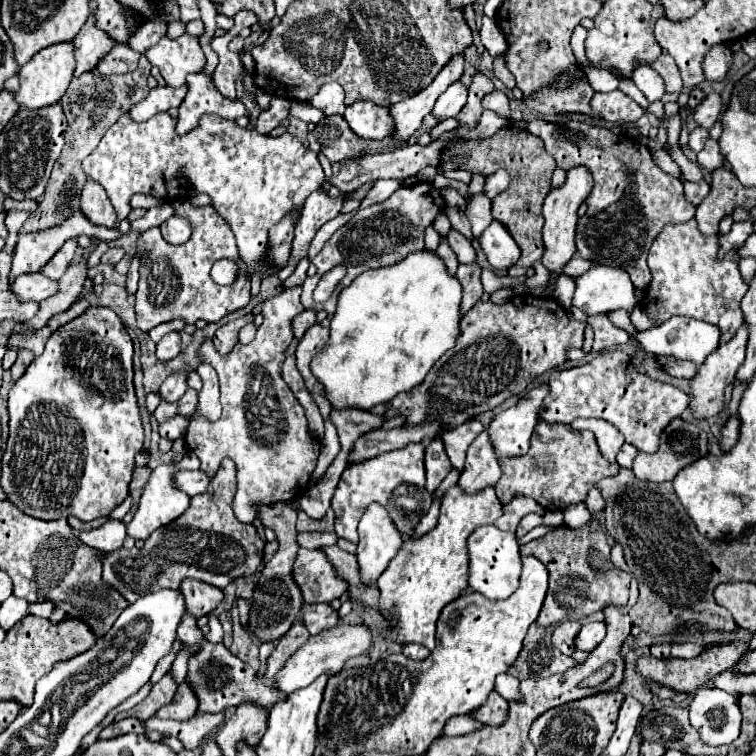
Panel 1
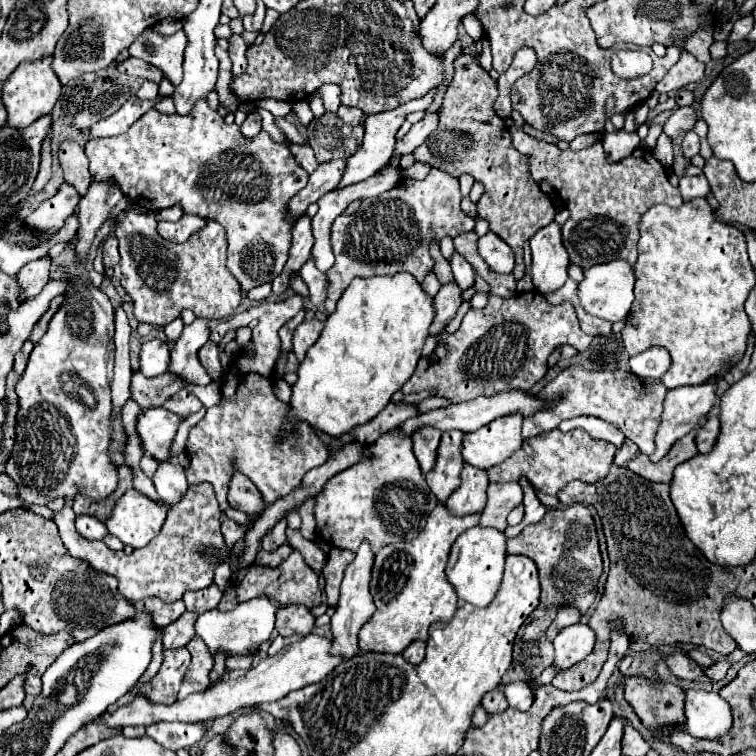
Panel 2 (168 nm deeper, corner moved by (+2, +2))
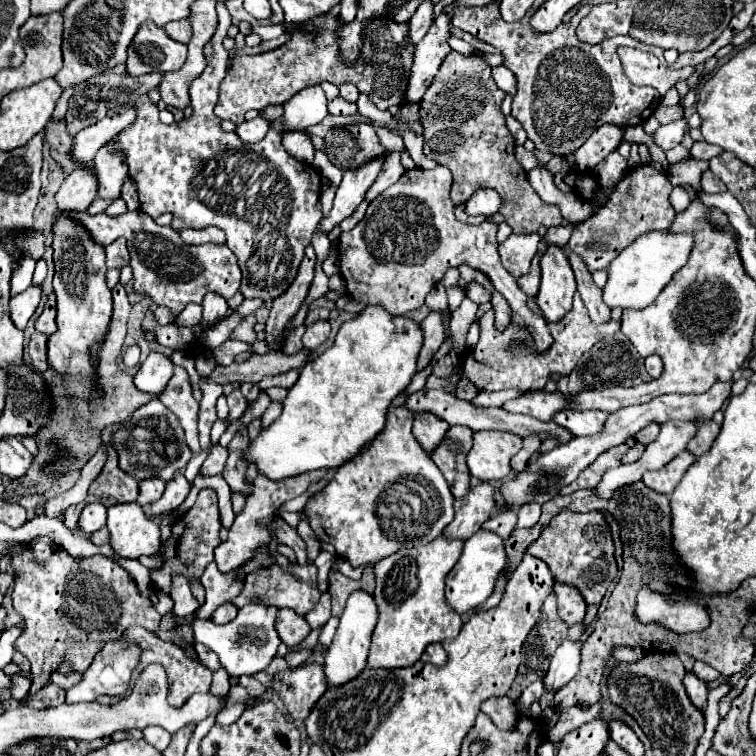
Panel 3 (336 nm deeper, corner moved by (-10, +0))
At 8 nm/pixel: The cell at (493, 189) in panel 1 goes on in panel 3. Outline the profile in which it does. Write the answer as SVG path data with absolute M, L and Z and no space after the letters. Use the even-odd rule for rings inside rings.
M478 190L478 194L472 194L472 198L466 202L466 212L470 216L486 214L492 216L500 210L500 198L494 190Z

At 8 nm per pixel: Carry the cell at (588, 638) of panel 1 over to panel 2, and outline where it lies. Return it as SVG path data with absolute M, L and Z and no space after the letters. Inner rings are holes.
M584 622L564 628L554 640L554 648L556 648L554 666L566 670L576 662L584 660L594 650L594 640L596 640L594 630Z

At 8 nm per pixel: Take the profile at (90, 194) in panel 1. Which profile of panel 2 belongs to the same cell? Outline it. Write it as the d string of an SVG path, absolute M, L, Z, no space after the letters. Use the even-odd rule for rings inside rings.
M64 142L58 152L60 166L64 170L64 178L68 184L72 184L80 196L84 196L92 184L92 174L88 170L88 158L84 154L84 148L80 144Z

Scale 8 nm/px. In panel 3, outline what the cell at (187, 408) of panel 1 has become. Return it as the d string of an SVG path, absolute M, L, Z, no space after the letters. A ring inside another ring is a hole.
M174 366L172 380L168 382L166 390L158 398L166 408L170 408L182 422L182 428L186 432L186 442L194 454L198 454L202 448L198 444L198 428L196 428L196 406L198 402L192 396L189 376L186 370L180 366Z

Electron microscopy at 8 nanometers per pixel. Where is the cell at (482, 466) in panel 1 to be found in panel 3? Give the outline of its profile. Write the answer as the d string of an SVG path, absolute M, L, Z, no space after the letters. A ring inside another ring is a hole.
M482 482L464 498L454 500L454 520L446 526L442 536L448 540L466 540L480 530L494 510L494 488Z

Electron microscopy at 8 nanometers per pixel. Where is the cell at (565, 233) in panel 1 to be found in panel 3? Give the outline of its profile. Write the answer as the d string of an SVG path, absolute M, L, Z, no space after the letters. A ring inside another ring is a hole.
M550 246L540 260L542 284L536 296L536 304L546 322L558 322L572 308L572 296L576 292L576 280L568 258L558 246Z

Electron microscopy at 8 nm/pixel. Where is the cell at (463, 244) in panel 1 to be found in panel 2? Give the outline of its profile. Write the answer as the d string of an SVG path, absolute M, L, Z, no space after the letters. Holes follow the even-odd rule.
M458 252L452 254L452 272L454 272L454 280L456 284L460 284L460 288L470 288L474 284L474 268L472 264L468 264L468 260L464 256L460 256Z

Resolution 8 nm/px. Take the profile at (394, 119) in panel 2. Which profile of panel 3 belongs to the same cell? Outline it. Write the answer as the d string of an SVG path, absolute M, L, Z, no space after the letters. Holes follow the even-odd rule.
M368 162L368 166L364 166L364 170L346 170L344 178L338 186L334 206L332 206L330 214L320 220L318 232L328 234L332 228L340 226L340 222L344 218L348 218L354 212L354 208L364 200L368 186L372 186L372 182L376 180L376 174L380 170L382 170L382 162Z

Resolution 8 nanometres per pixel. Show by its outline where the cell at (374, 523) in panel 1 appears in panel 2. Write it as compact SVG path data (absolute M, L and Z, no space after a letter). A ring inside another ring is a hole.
M364 540L356 552L354 562L346 568L344 572L344 580L342 580L342 588L340 588L340 600L338 600L338 608L332 614L332 652L344 656L344 658L352 658L358 652L358 630L362 628L362 624L372 616L374 612L374 602L372 602L372 594L370 594L370 578L372 578L372 566L374 566L374 552L370 548L370 542Z

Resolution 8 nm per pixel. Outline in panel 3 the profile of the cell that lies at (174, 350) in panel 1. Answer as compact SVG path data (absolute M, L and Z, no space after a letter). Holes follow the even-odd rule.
M152 352L140 364L140 370L134 376L134 386L146 394L160 394L166 388L168 380L172 378L172 370L174 364L166 354Z

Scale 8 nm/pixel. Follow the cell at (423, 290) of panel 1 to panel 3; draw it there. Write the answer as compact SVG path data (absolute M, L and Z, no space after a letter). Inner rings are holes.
M366 306L354 320L340 326L334 344L314 360L310 360L302 370L292 388L282 402L282 414L248 444L244 450L244 460L256 464L258 474L278 482L298 474L314 470L340 468L348 460L360 454L360 450L372 442L386 422L386 410L396 394L400 394L416 374L416 354L420 352L420 326L404 316L392 316L382 306Z

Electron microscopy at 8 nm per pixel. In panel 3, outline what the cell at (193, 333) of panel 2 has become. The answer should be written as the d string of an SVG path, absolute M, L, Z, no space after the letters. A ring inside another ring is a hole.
M208 292L202 300L202 308L204 308L204 322L216 322L228 310L228 304L220 294Z

